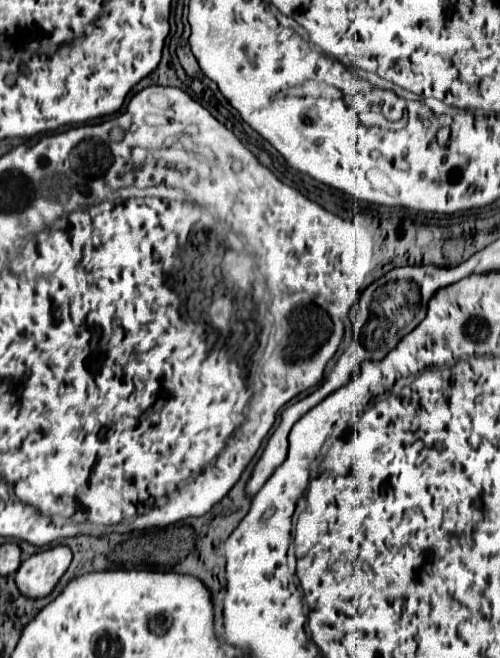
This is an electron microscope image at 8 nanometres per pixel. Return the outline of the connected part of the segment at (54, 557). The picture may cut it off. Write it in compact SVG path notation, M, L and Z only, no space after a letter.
M63 544L29 556L15 576L19 590L29 598L47 596L55 588L59 578L67 572L71 558L71 548Z

